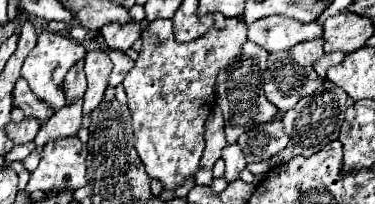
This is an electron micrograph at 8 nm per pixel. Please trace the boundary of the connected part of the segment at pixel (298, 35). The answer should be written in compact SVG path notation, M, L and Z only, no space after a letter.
M268 16L248 26L248 40L262 46L266 52L282 52L298 42L322 38L322 24L316 20L302 24L292 18Z

